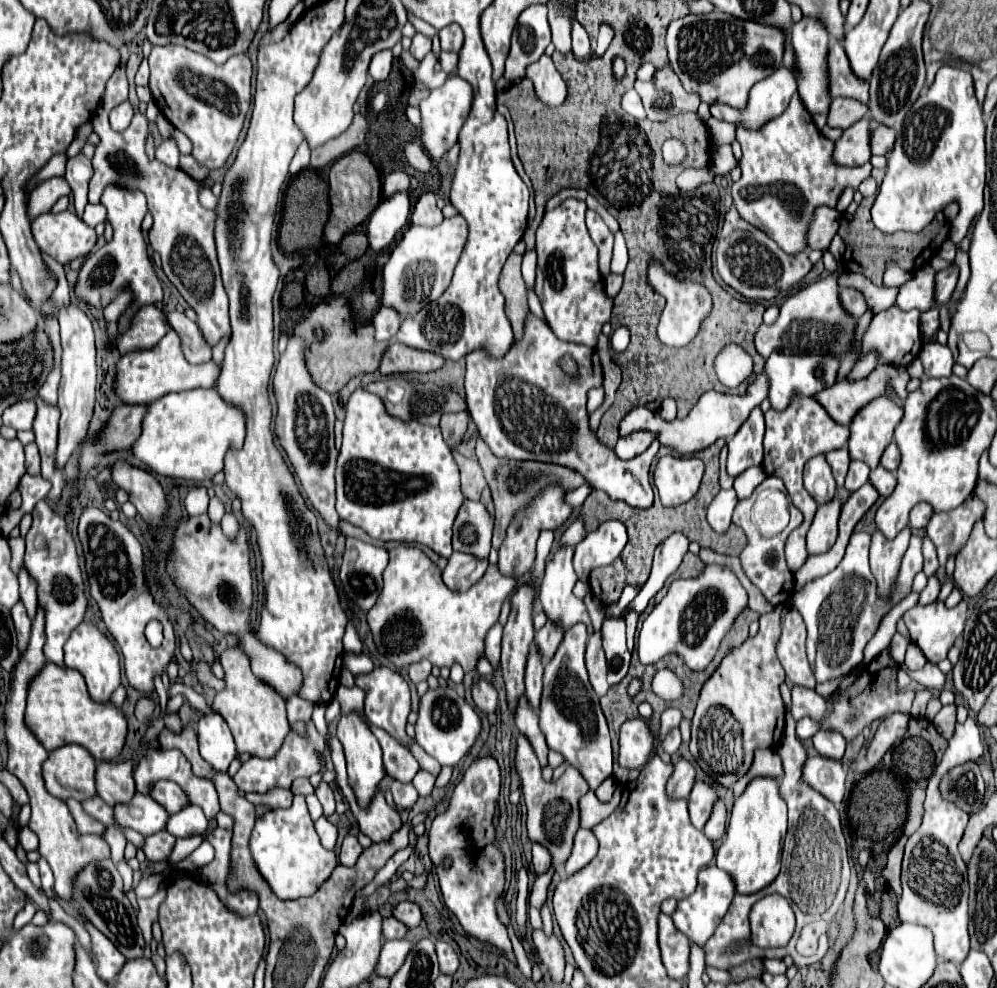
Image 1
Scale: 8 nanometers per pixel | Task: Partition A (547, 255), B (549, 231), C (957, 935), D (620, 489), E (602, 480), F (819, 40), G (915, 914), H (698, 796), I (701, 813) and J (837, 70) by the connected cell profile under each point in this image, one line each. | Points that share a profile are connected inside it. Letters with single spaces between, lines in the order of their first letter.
A B
C G
D E
F
H I
J

